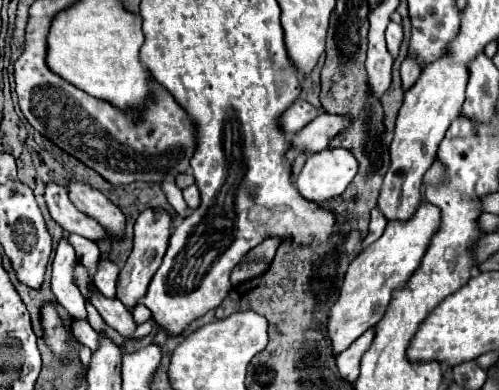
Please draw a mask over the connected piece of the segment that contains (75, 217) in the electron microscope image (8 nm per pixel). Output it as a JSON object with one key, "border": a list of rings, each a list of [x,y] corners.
{"border":[[[50,181],[46,183],[46,191],[44,191],[44,199],[48,205],[48,211],[52,215],[52,219],[68,233],[78,233],[82,237],[88,237],[92,241],[98,241],[102,237],[106,237],[106,231],[88,215],[80,213],[70,197],[68,197],[68,189]]]}

